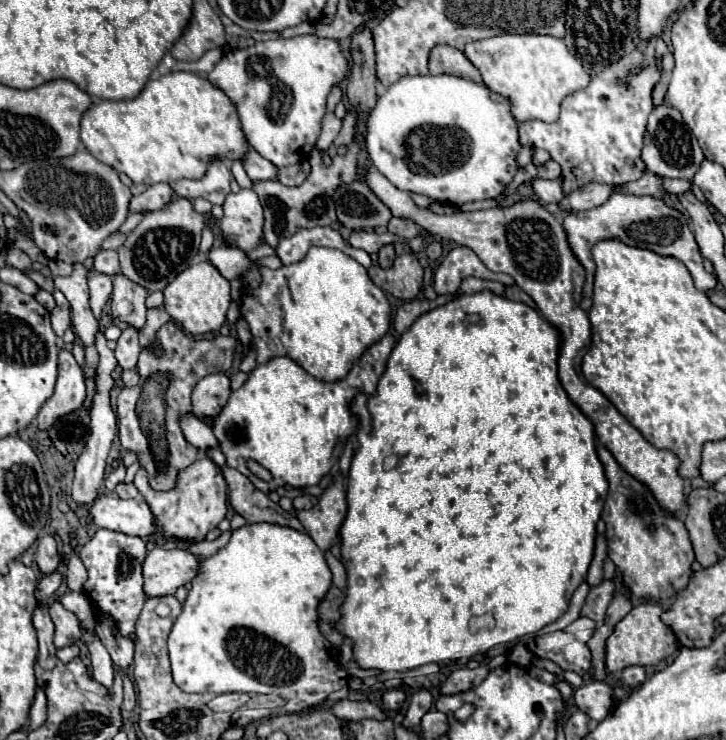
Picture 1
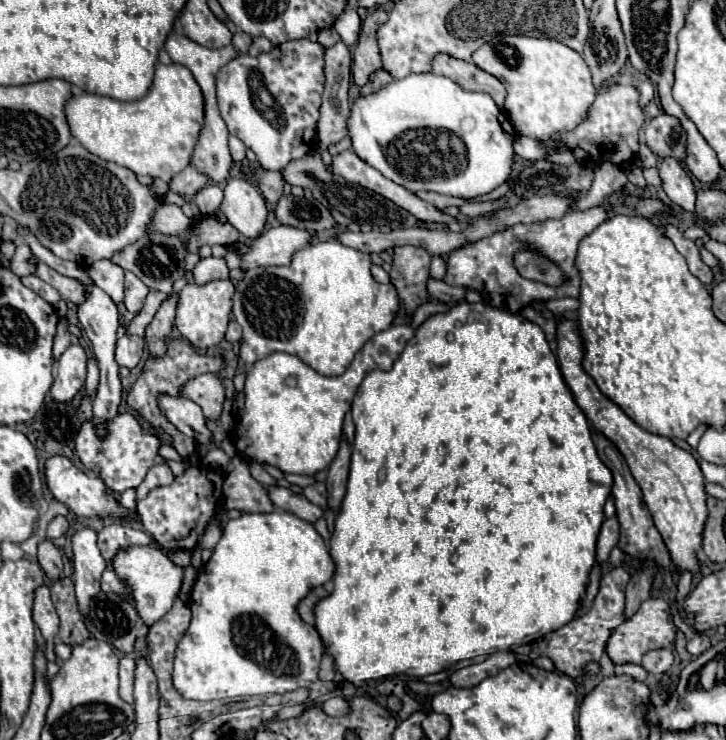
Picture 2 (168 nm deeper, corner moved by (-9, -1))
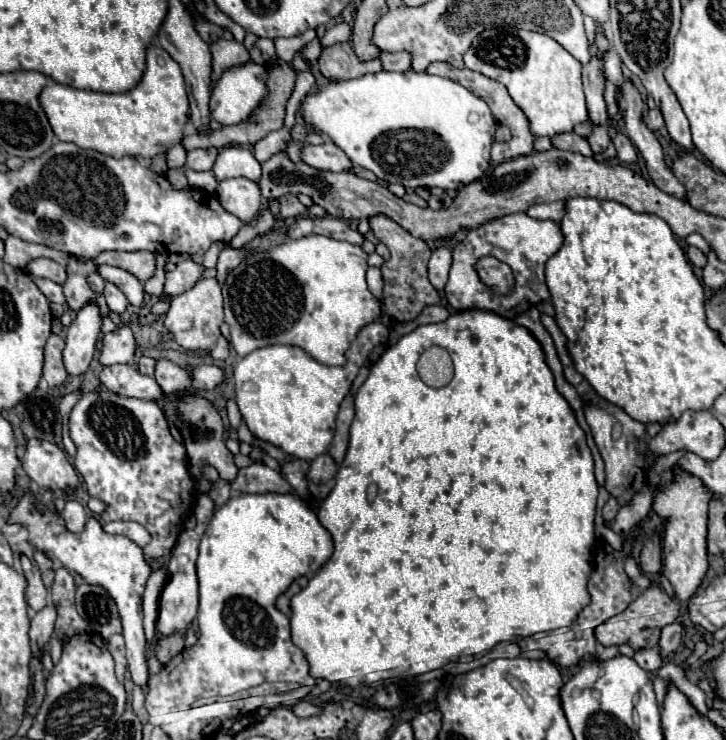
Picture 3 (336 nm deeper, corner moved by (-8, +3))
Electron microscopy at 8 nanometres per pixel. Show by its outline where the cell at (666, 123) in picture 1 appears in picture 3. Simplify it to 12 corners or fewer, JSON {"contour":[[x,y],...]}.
{"contour":[[657,108],[647,112],[645,124],[649,130],[665,128],[665,120]]}

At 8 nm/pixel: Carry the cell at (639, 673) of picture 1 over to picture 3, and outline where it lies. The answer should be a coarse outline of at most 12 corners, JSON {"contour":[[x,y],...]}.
{"contour":[[677,622],[663,628],[659,650],[663,658],[681,644],[683,626]]}

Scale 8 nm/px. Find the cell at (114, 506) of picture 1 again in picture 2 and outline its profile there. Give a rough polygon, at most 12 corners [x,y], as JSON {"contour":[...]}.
{"contour":[[66,456],[44,464],[52,496],[76,516],[128,516],[104,482]]}

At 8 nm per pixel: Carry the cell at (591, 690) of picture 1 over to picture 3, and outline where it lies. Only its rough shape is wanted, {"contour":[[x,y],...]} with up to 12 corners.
{"contour":[[659,648],[639,650],[633,660],[647,672],[663,664]]}

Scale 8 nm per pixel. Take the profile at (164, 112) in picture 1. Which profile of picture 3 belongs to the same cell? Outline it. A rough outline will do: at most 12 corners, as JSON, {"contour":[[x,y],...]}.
{"contour":[[159,46],[133,90],[53,82],[59,140],[113,158],[181,142],[189,98]]}

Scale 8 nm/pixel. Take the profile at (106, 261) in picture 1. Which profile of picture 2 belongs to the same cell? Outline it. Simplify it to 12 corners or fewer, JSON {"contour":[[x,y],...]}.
{"contour":[[110,260],[88,268],[92,282],[124,302],[124,270]]}

